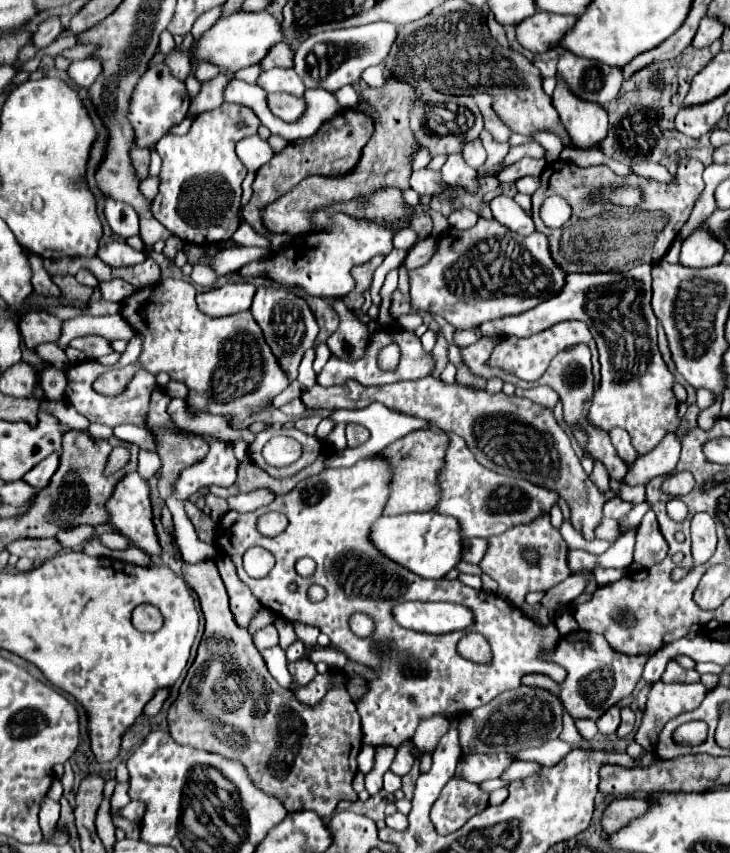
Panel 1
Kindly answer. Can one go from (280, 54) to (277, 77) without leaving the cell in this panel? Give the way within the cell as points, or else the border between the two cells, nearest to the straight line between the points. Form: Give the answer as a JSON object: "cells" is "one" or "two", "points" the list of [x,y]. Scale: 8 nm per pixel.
{"cells":"two","points":[[261,71],[268,71],[275,67],[293,68]]}

